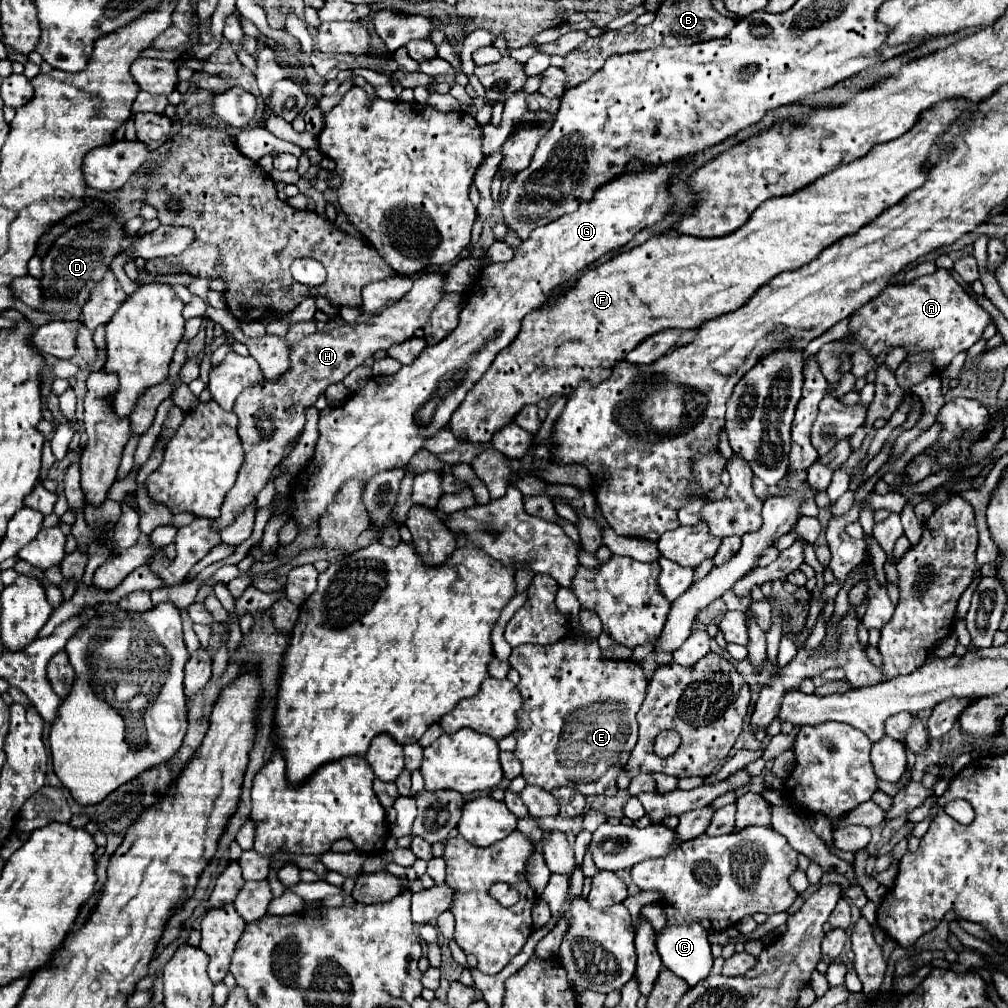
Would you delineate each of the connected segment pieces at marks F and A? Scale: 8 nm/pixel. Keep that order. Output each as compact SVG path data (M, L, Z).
M941 103L941 107L925 111L921 125L913 127L899 139L873 147L865 157L821 175L817 181L789 197L773 197L761 203L743 227L725 237L699 239L691 235L659 235L647 239L643 245L633 247L627 253L619 253L595 269L589 269L571 289L557 295L557 303L549 305L547 309L539 307L525 315L523 327L515 341L497 355L481 381L469 391L461 407L457 407L447 427L461 441L475 445L491 443L493 435L501 427L513 423L523 407L549 399L555 393L571 395L581 381L589 381L593 387L597 387L601 381L609 379L613 365L625 359L625 355L647 337L665 329L697 329L701 323L713 317L735 311L747 303L769 279L813 261L825 247L859 231L865 223L881 215L881 211L897 205L899 199L903 199L909 191L921 187L921 183L925 183L923 167L927 163L931 145L957 117L969 113L973 107L973 103Z
M937 271L903 285L889 285L879 297L871 299L851 315L849 333L845 339L851 339L855 345L863 347L871 357L889 355L895 347L907 349L909 355L927 351L931 353L933 367L939 373L957 353L975 345L989 323L991 317L987 311L965 293L951 273Z

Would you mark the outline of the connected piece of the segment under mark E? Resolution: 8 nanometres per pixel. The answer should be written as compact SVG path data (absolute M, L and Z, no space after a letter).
M579 619L573 621L573 627L571 627L571 633L561 639L559 643L553 643L553 645L521 645L521 647L515 647L511 657L509 657L509 665L521 675L521 681L517 685L521 697L523 697L523 707L519 709L517 713L517 729L513 731L513 737L517 739L517 747L515 747L515 757L521 761L523 765L523 779L527 781L527 785L539 785L547 791L551 789L557 789L557 787L573 787L577 791L581 791L583 795L607 795L607 797L613 797L617 793L617 777L623 769L623 765L627 763L635 743L637 743L637 731L639 731L639 723L635 719L643 699L645 699L645 689L647 689L647 679L643 675L643 669L639 663L635 661L629 661L629 659L607 659L601 649L599 649L599 643L597 639L587 639L583 635L583 629L579 625Z

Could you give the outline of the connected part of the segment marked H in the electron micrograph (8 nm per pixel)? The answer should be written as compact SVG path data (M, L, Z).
M443 273L419 275L413 279L413 289L407 295L403 295L397 303L385 307L383 311L375 313L367 321L355 325L343 323L303 337L289 349L291 365L281 377L273 381L263 379L261 383L245 389L237 397L233 413L239 417L237 431L245 449L245 461L239 469L233 489L225 497L221 517L211 521L217 531L221 531L221 527L227 527L231 519L235 519L237 511L243 511L247 503L255 501L255 495L265 487L269 479L269 471L273 471L273 467L281 461L281 451L285 449L285 443L289 443L293 435L303 431L305 409L313 407L319 395L323 395L329 385L343 381L367 357L373 357L375 351L389 349L391 345L411 339L415 331L429 321L429 315L437 301L443 299L443 281Z

